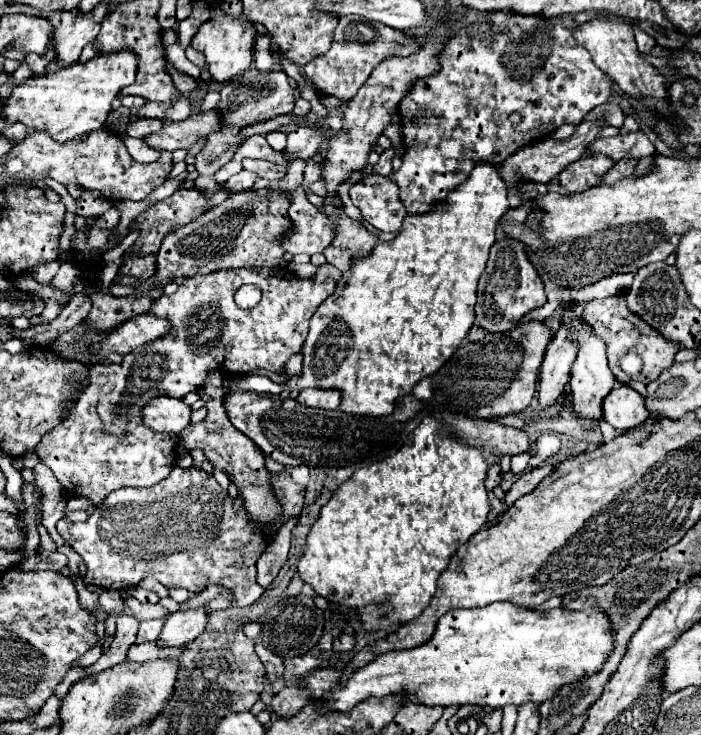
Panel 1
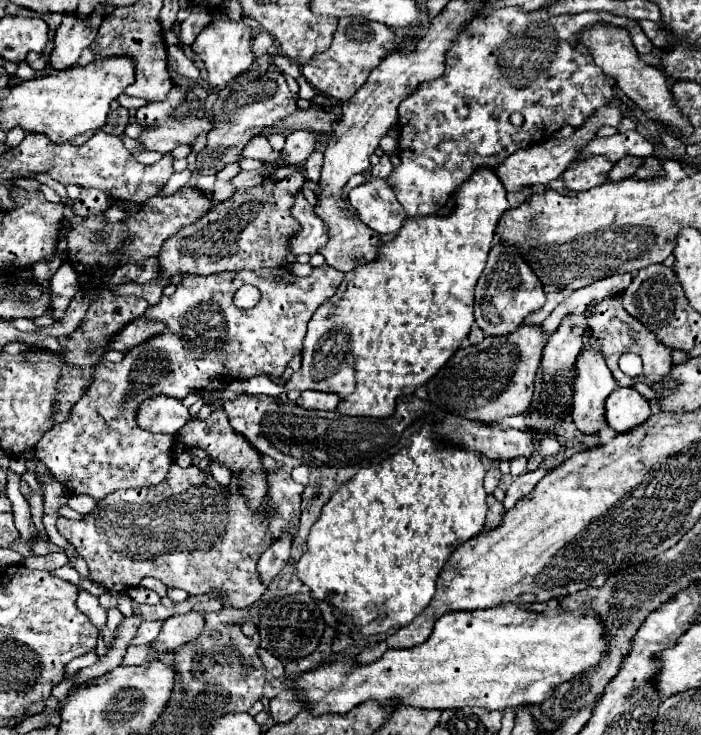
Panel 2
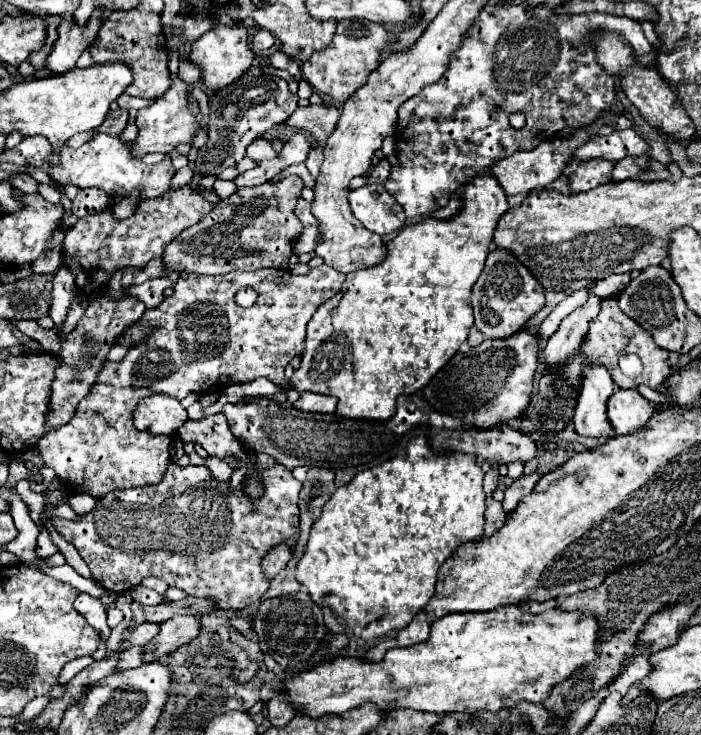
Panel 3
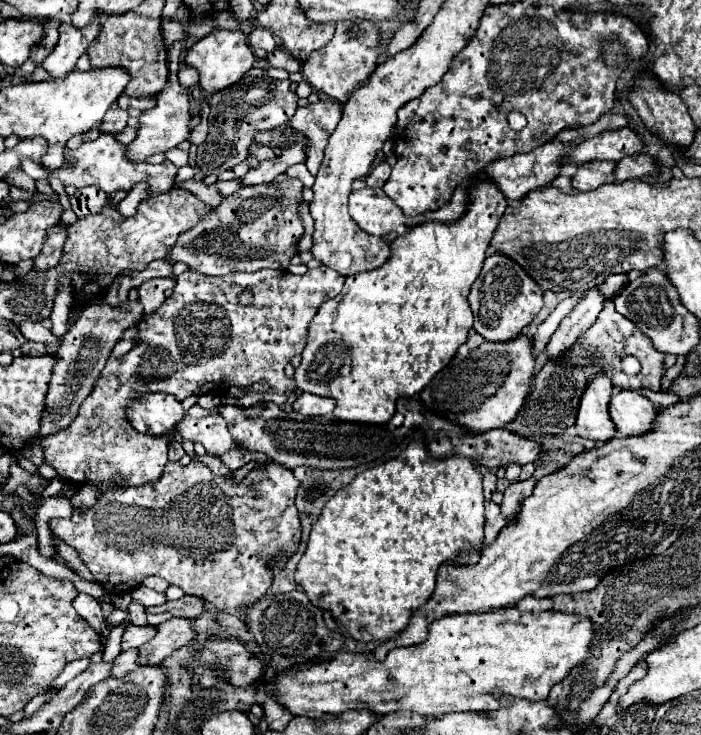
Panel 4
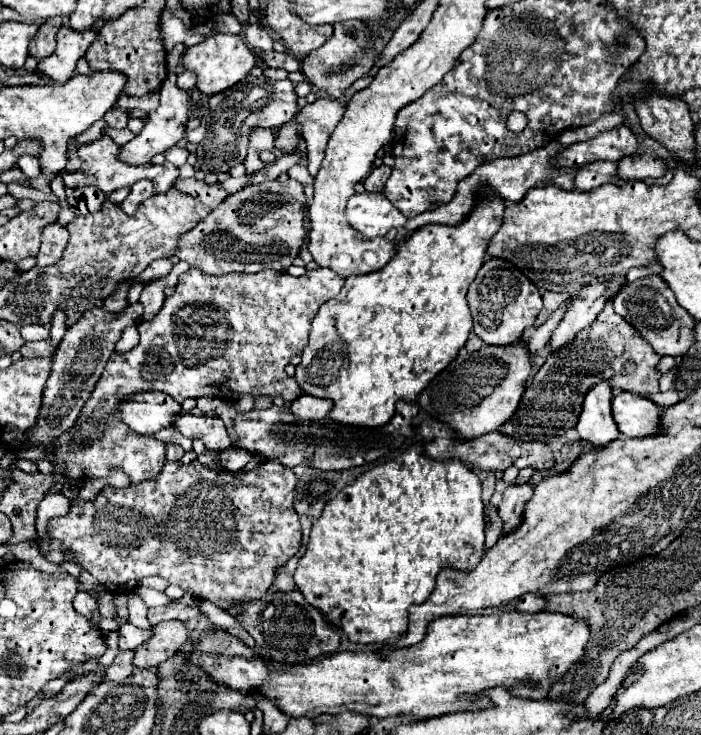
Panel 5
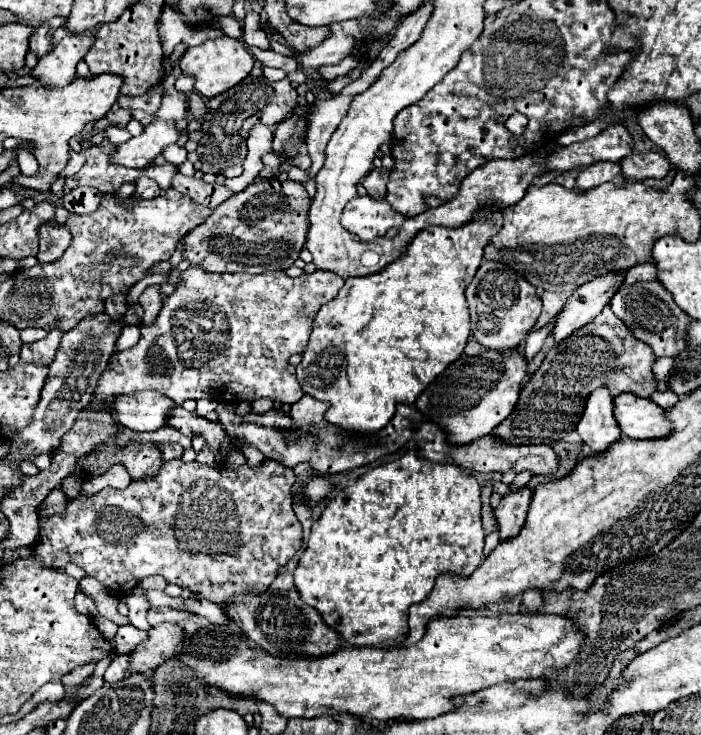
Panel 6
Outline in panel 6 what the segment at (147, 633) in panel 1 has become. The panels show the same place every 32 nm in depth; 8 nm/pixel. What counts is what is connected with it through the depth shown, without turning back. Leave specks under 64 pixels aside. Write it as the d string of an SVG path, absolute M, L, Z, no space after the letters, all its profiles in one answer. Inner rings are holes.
M120 626L118 632L116 632L116 638L114 638L114 652L116 654L128 654L132 652L132 648L136 648L140 642L146 640L146 632L140 632L138 628L134 626Z

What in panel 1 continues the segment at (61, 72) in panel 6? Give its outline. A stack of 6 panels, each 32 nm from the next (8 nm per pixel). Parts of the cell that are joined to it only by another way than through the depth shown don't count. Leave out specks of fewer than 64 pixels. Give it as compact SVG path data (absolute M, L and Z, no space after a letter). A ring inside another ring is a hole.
M98 4L90 14L82 14L78 10L62 12L60 26L54 32L54 60L58 66L70 66L80 58L80 52L86 44L90 44L100 30L100 20L108 14L108 4Z

